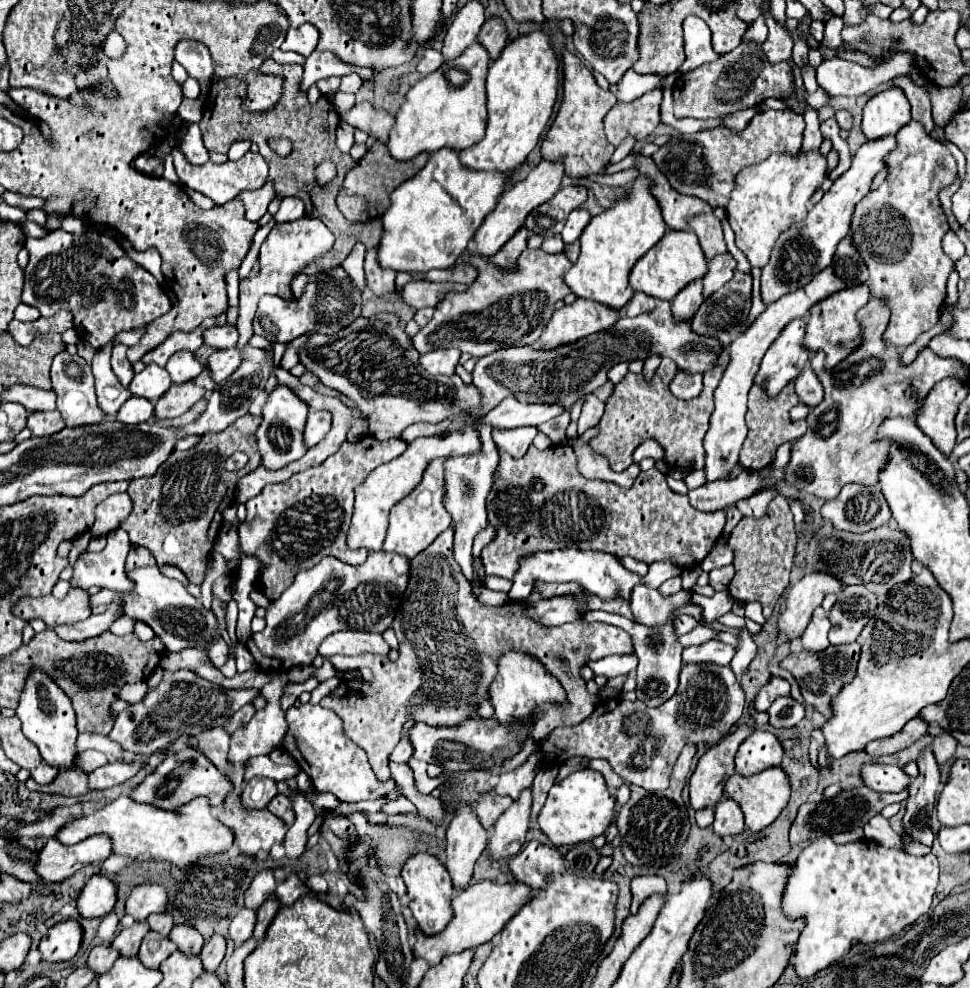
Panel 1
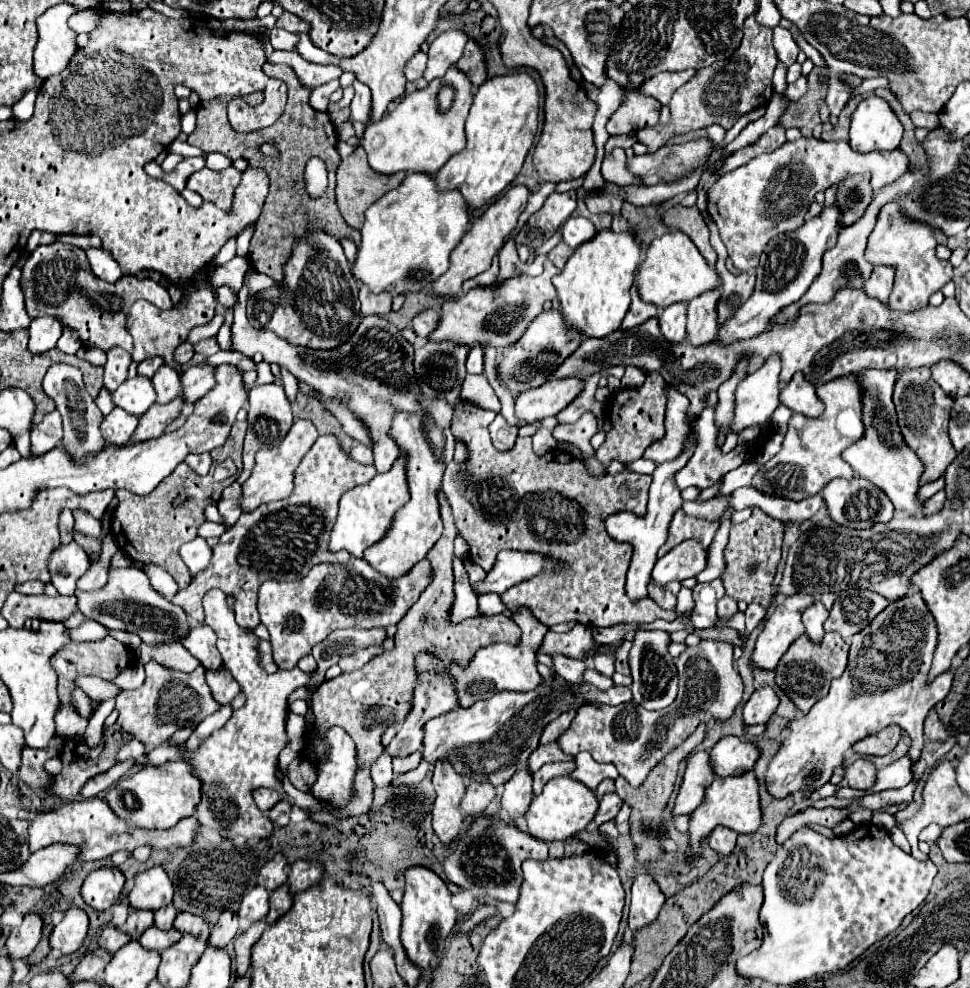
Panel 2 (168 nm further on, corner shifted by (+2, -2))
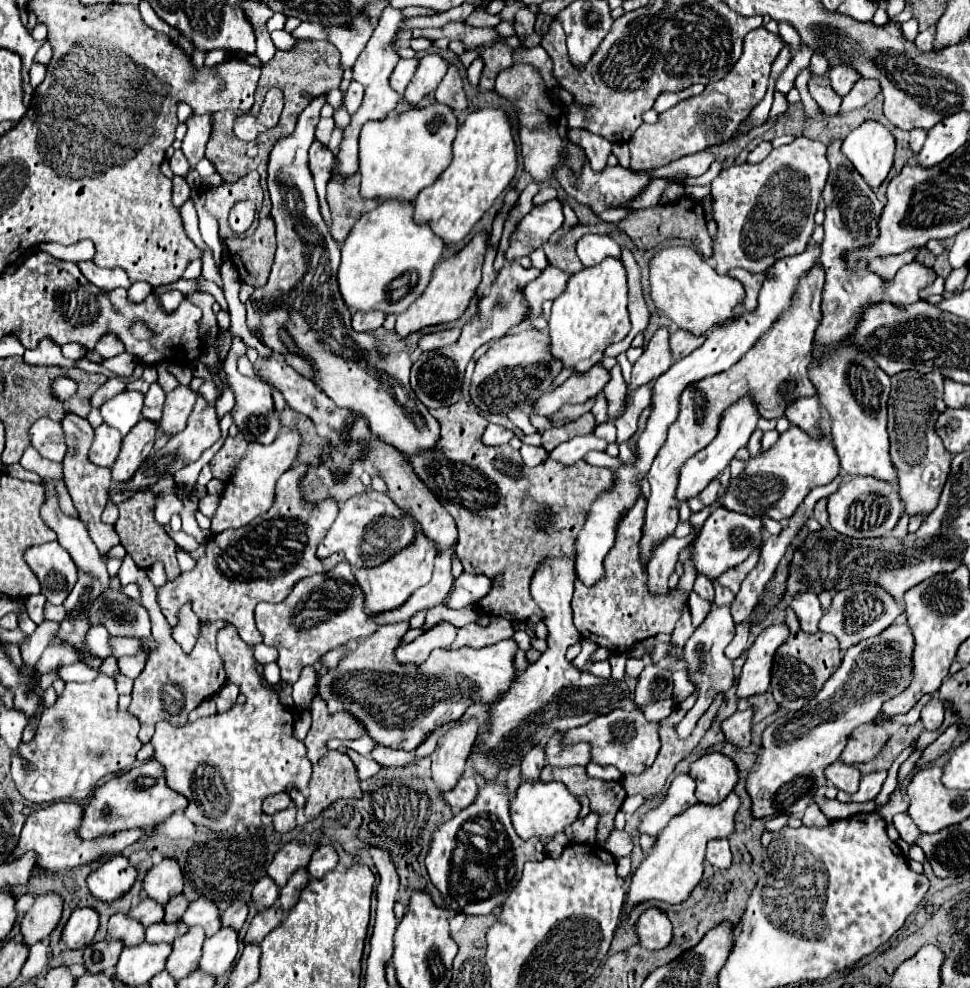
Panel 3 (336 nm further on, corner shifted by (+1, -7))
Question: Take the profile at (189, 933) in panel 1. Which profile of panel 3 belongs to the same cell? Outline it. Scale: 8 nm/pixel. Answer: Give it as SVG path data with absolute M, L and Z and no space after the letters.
M198 899L192 901L190 907L186 909L186 913L182 915L182 921L192 927L192 925L200 925L206 931L206 937L212 937L220 931L220 915L218 915L218 907L212 901L206 899Z

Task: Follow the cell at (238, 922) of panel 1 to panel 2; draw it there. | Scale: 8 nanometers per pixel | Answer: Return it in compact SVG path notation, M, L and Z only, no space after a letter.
M255 886L251 892L243 896L241 908L239 908L239 920L243 924L253 924L267 916L269 910L269 890L263 886Z

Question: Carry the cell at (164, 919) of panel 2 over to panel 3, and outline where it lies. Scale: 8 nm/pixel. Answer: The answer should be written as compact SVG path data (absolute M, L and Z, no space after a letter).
M178 895L178 897L170 899L164 909L166 909L164 921L166 921L166 923L174 923L174 921L180 921L180 917L184 915L184 911L188 909L188 901L186 901L184 895Z

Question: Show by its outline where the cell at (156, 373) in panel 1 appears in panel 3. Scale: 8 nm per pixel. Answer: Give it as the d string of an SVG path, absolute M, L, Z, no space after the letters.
M122 391L114 399L108 399L100 411L104 423L116 427L122 435L126 435L140 419L142 419L144 395L140 391Z

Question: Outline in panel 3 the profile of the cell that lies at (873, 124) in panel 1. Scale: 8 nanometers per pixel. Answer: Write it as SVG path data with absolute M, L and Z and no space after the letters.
M864 121L842 143L842 153L864 175L870 187L878 187L894 163L896 139L878 121Z

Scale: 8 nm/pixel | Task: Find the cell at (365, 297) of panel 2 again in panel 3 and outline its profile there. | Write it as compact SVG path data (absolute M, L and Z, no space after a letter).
M356 311L352 315L352 327L356 327L356 331L374 331L378 327L382 327L386 319L386 313L376 311L376 313L364 313L364 311Z

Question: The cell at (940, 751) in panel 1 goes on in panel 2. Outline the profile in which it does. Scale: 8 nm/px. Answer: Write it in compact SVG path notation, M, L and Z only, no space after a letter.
M931 710L929 714L927 714L927 718L925 718L925 736L927 736L927 740L931 740L931 742L943 742L943 740L947 740L947 730L945 730L945 726L941 724L941 720L939 720L939 716L935 714L935 710Z

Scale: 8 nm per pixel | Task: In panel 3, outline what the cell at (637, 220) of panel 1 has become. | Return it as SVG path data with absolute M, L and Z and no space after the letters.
M606 257L602 263L574 273L566 283L564 293L554 299L552 315L548 319L552 353L562 359L564 367L576 369L580 373L588 371L602 359L602 353L610 343L622 341L628 335L630 319L626 305L628 277L622 259Z

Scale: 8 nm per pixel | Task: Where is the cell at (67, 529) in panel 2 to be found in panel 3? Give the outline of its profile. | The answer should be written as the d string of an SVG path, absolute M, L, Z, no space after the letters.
M16 463L16 465L10 465L10 467L6 467L6 471L8 471L12 477L18 477L18 479L26 479L26 481L42 483L42 479L40 479L36 473L30 473L30 471L26 471L26 469L24 469L24 467L20 467L18 463Z

